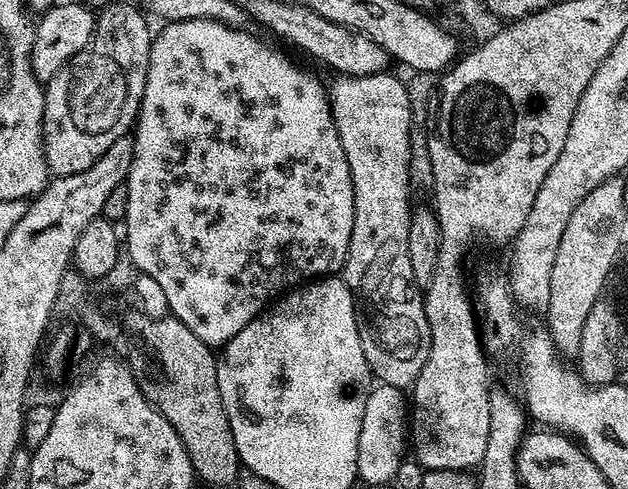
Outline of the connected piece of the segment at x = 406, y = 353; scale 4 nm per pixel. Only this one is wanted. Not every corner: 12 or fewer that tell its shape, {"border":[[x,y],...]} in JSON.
{"border":[[386,70],[329,84],[353,182],[341,275],[372,377],[429,358],[409,263],[411,96]]}

